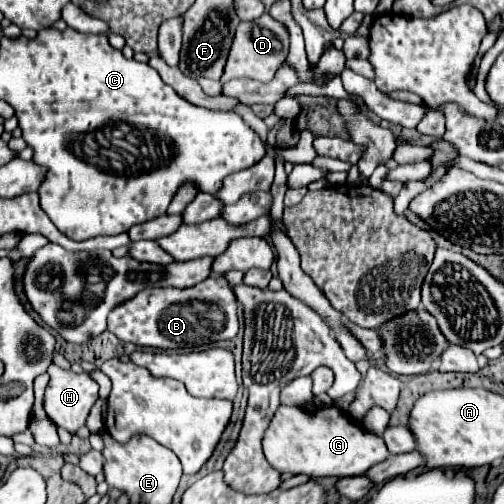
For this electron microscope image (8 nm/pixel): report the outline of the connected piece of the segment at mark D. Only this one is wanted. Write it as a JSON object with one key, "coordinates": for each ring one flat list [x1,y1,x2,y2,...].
{"coordinates":[[264,14,254,22,240,22,220,82,228,82,232,78,252,78,258,82,270,82,276,76,278,68,284,64,288,48,290,48,288,30,270,14]]}

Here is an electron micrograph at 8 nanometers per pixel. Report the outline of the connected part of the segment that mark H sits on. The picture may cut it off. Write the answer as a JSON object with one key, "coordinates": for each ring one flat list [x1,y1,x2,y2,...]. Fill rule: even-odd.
{"coordinates":[[54,363,47,373,50,384,44,396,44,410,56,426,76,434,76,430,86,424,90,408,98,400,98,384,86,372,76,374,72,370,62,370]]}

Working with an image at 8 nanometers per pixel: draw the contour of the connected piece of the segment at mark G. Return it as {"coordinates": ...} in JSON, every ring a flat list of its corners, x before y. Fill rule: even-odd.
{"coordinates":[[280,406,262,438,262,450,272,468,290,474,320,476,358,476,390,456,384,440,354,424,354,420,336,406,318,408,314,414,298,406]]}

